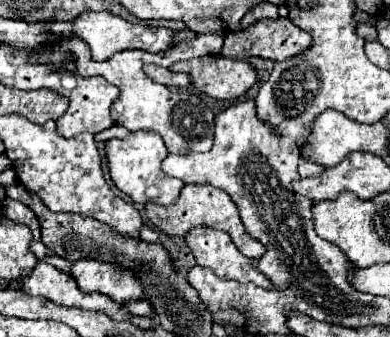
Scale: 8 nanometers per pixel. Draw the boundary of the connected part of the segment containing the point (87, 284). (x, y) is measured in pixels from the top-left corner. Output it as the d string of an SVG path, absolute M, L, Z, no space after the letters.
M81 259L73 263L71 277L85 293L103 293L119 305L145 299L145 285L139 281L133 269L121 269L109 261Z

